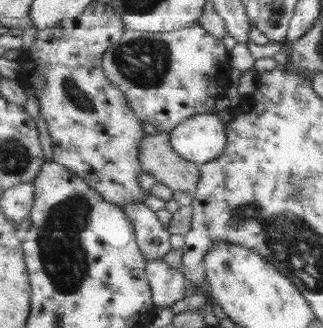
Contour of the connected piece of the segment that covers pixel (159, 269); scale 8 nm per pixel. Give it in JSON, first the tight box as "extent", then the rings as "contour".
{"extent":[147,259,186,311],"contour":[[[163,259],[147,261],[147,278],[152,285],[156,311],[162,308],[169,311],[174,303],[178,303],[185,297],[186,275],[180,268],[166,264]]]}

